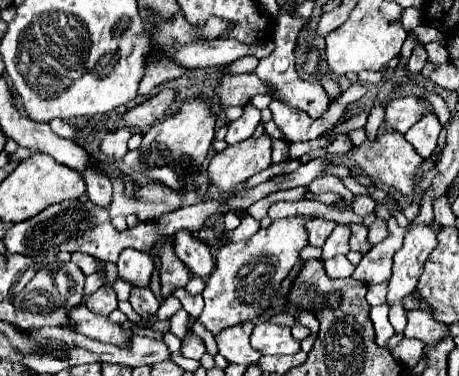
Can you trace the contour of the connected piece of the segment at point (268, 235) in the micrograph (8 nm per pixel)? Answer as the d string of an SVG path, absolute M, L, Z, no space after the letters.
M311 217L275 219L267 229L259 229L253 237L223 245L217 253L217 265L203 291L205 307L197 321L215 337L233 325L259 319L271 305L271 297L279 291L283 279L291 273L299 259L299 251L309 245L305 223Z

